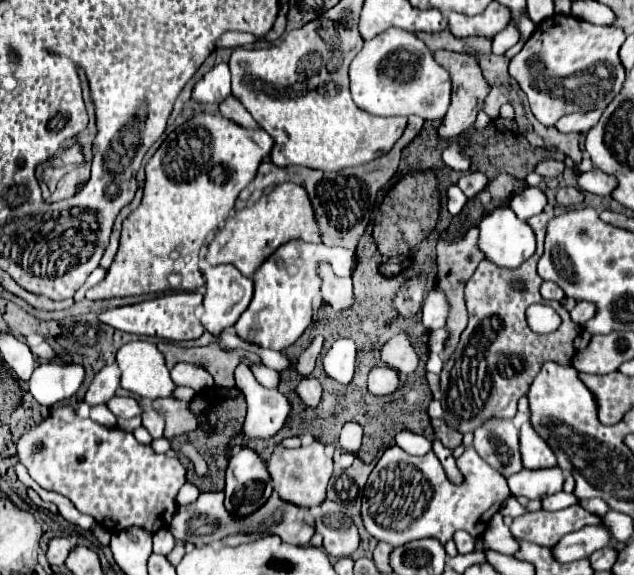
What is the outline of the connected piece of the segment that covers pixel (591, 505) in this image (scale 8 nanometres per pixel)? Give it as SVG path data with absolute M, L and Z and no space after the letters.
M592 498L592 500L582 500L582 502L580 502L580 506L582 506L582 508L586 508L588 512L596 514L596 516L604 516L604 514L608 512L608 504L606 504L604 500L600 500L600 498Z

